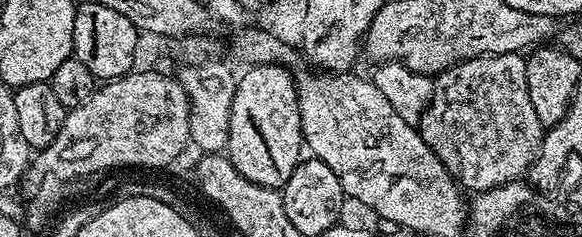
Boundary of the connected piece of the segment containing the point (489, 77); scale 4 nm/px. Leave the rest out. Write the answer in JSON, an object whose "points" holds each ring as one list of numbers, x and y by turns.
{"points":[[495,53,489,57,459,61,443,69,434,77,434,94,422,116,420,132,424,143,432,147,455,181,467,190,495,189,498,185,521,178,538,156,544,136,544,126,540,119,536,119,532,99,528,99,526,57,522,53]]}

